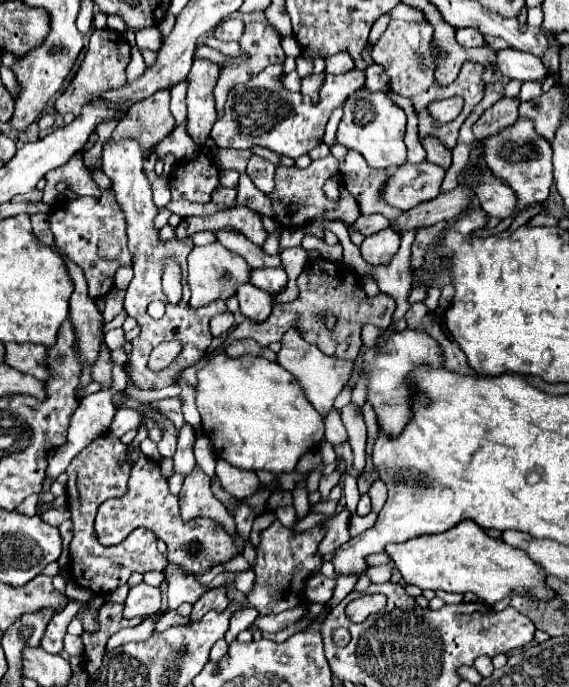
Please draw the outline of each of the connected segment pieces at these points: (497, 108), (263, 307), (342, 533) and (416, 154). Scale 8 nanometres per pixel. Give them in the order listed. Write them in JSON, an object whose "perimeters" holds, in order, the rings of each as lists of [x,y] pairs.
{"perimeters":[[[[499,99],[495,105],[491,105],[481,119],[473,125],[475,139],[485,139],[485,131],[501,131],[509,125],[513,125],[519,117],[519,99]]],[[[245,283],[237,289],[237,299],[239,299],[239,311],[255,323],[261,323],[269,317],[273,299],[269,293],[253,287],[251,283]]],[[[343,509],[339,515],[335,515],[333,519],[325,521],[327,523],[327,535],[323,537],[321,545],[319,545],[319,553],[327,555],[337,551],[337,547],[341,547],[343,543],[349,541],[349,511]]],[[[387,91],[387,95],[389,95],[389,99],[391,99],[395,105],[403,107],[407,115],[406,135],[404,138],[404,142],[407,146],[407,162],[411,164],[422,163],[426,160],[426,152],[418,139],[418,117],[411,100],[405,97],[399,97],[399,95],[395,97],[393,91]]]]}

